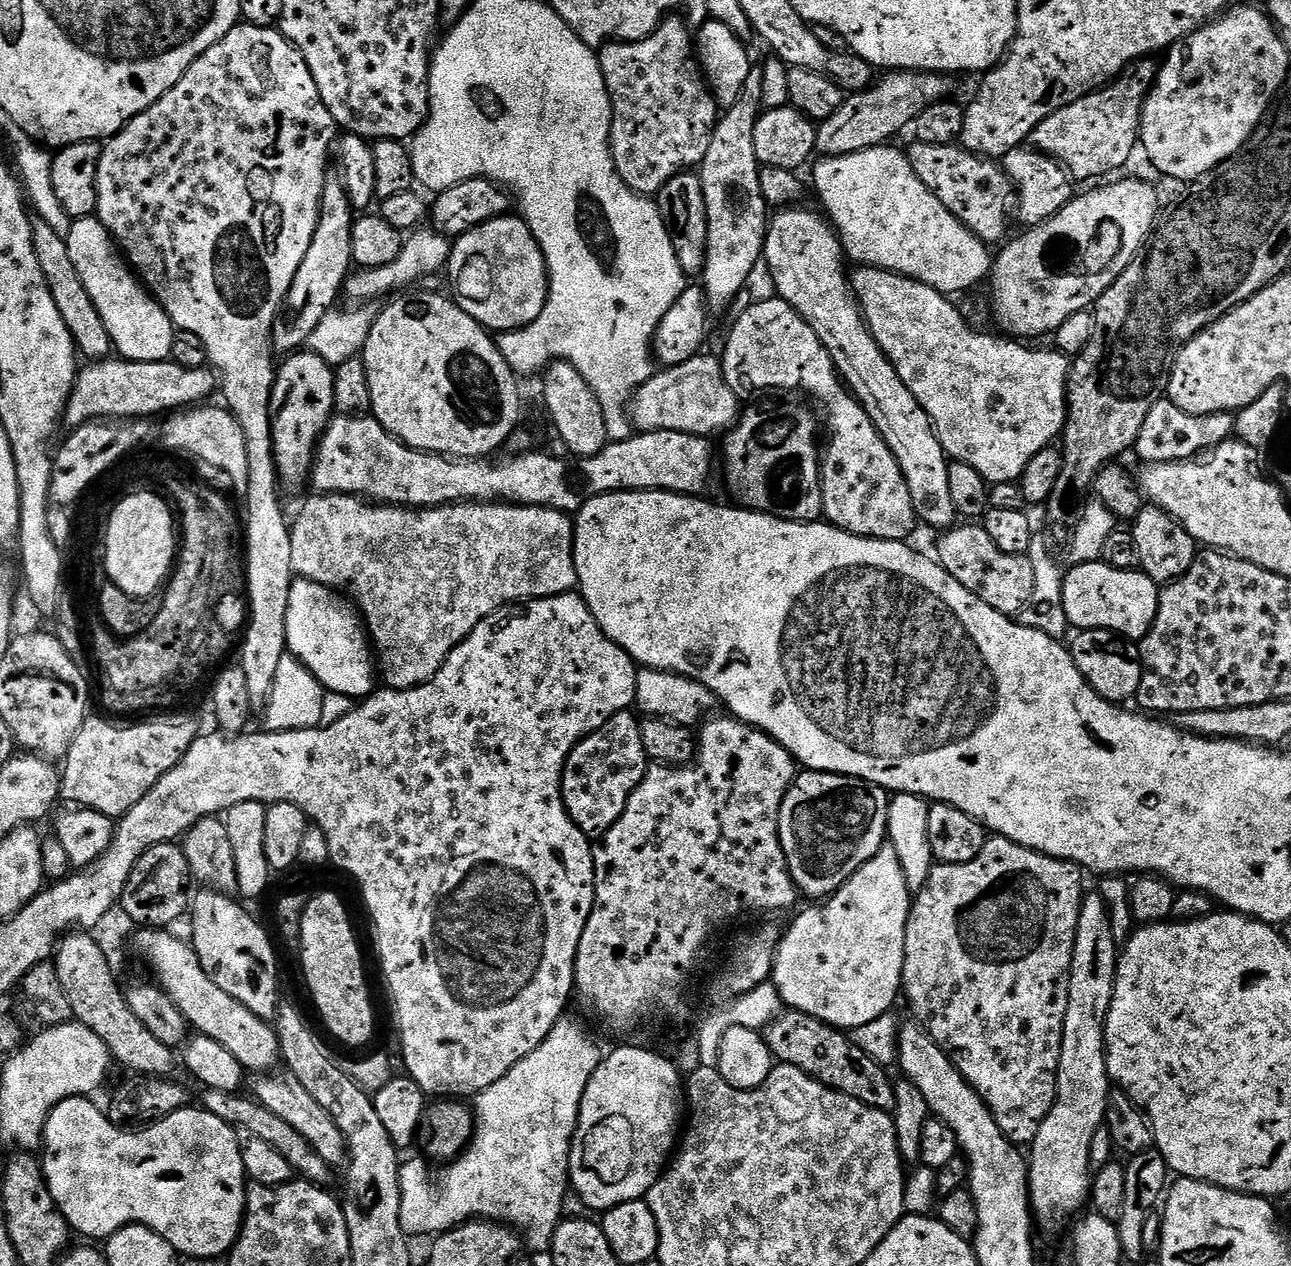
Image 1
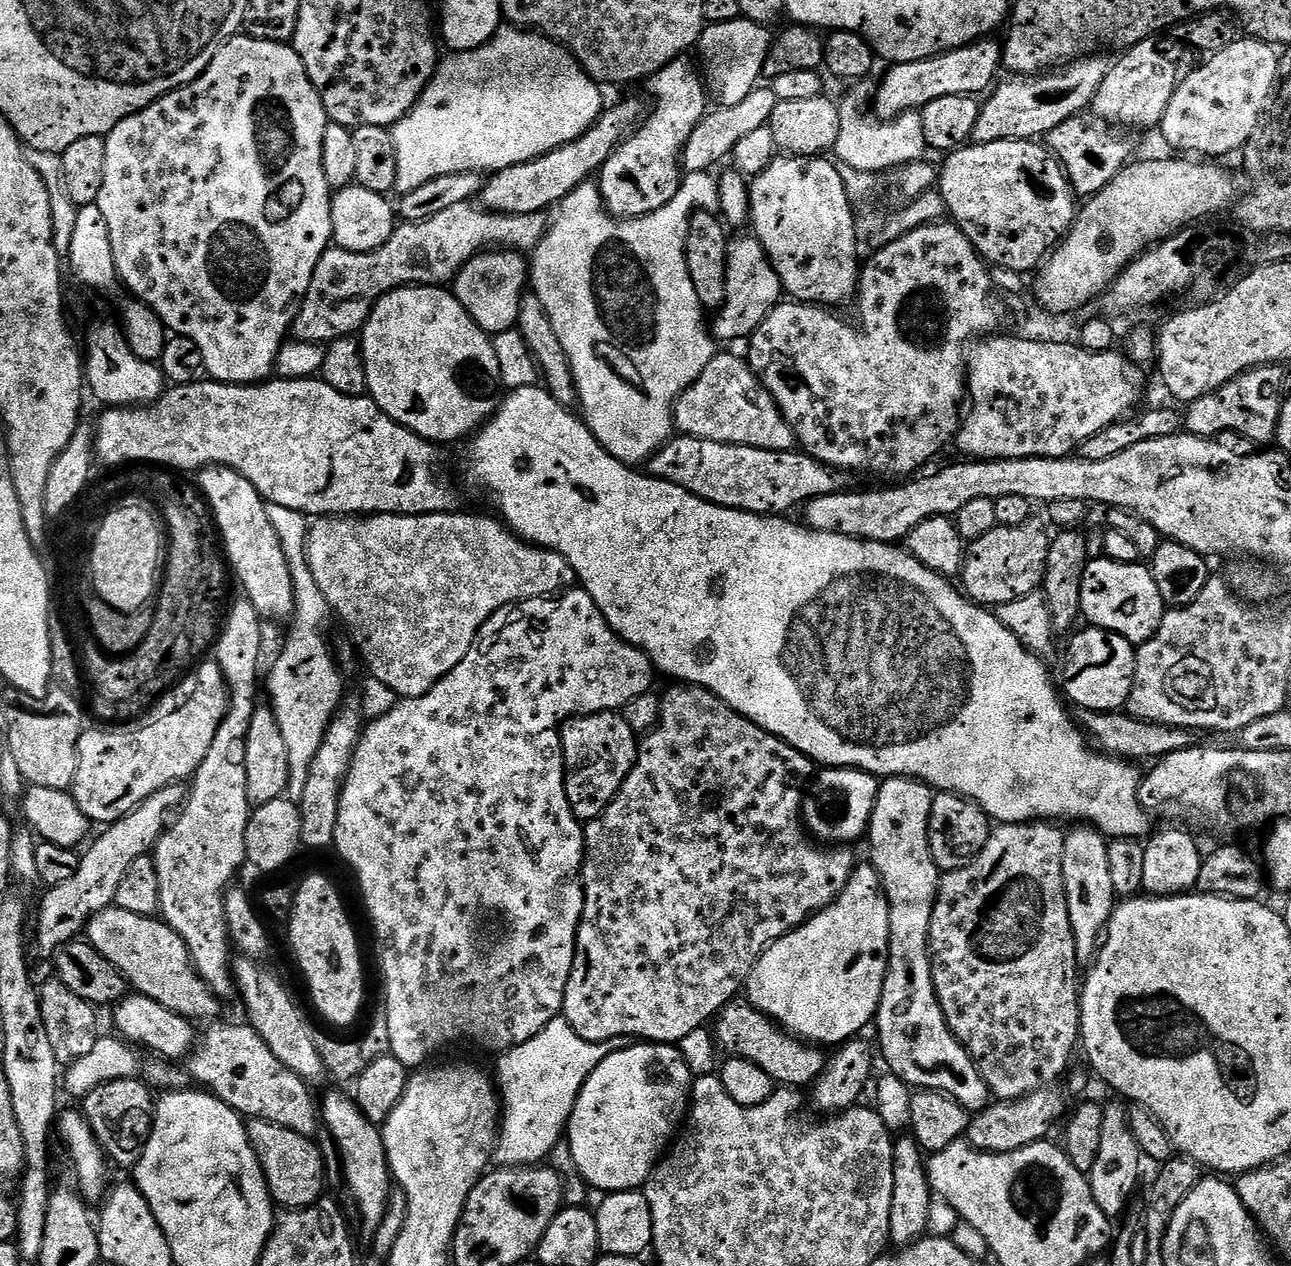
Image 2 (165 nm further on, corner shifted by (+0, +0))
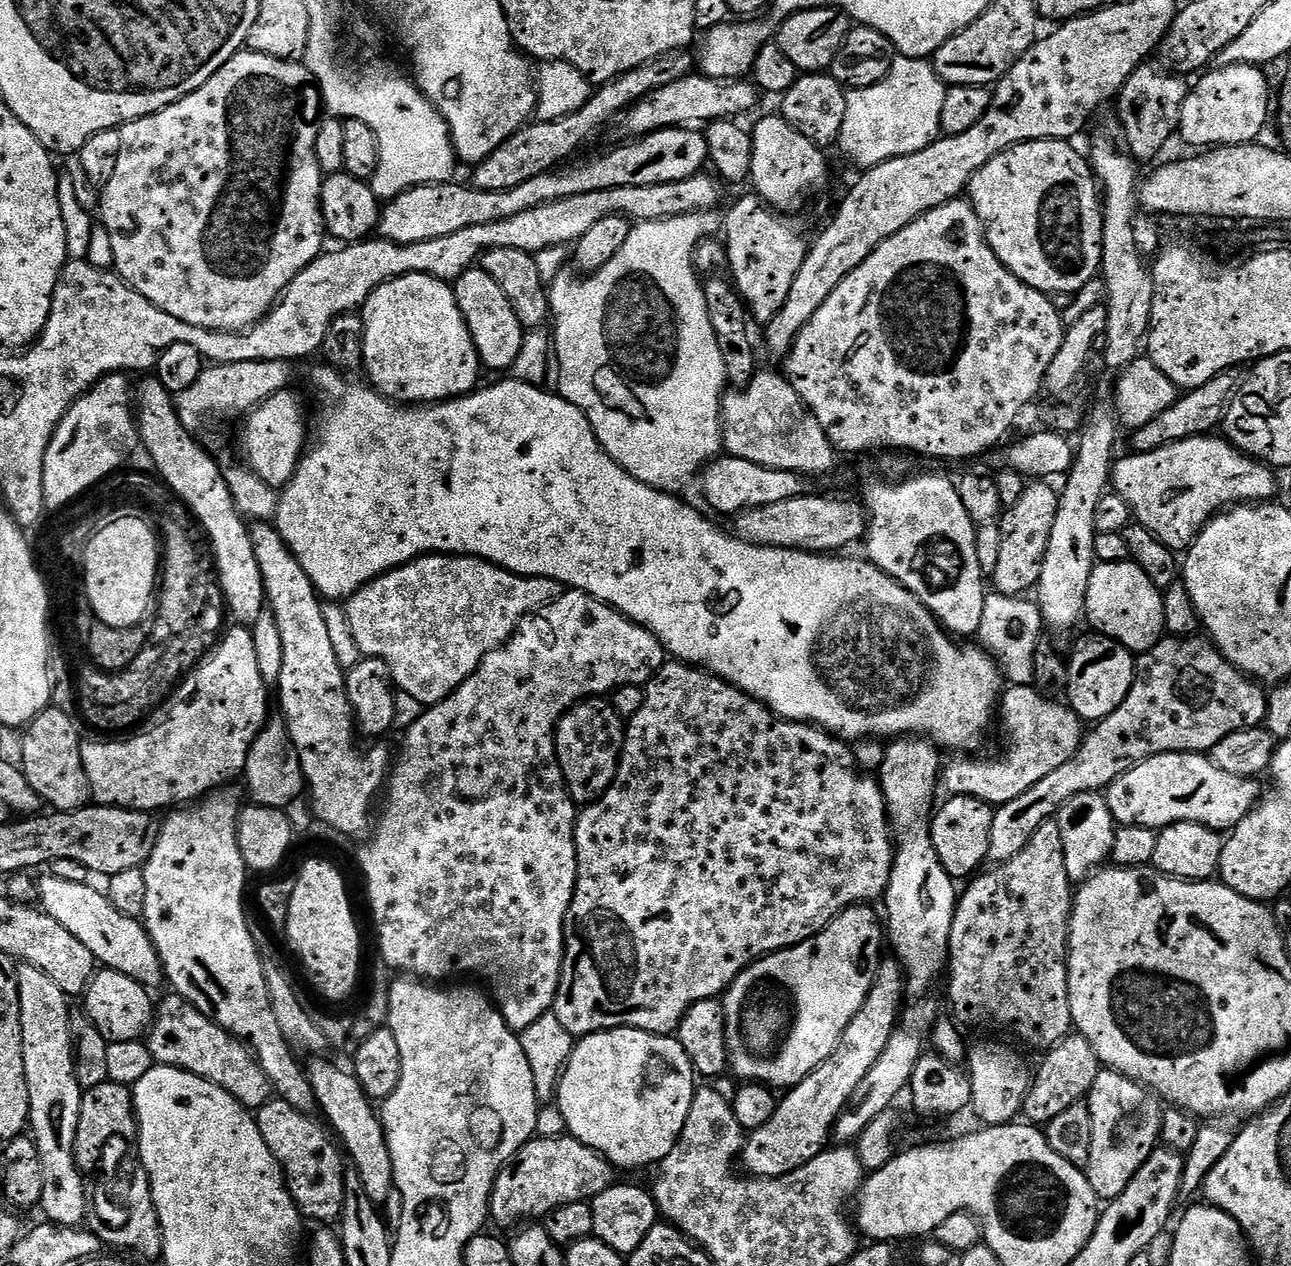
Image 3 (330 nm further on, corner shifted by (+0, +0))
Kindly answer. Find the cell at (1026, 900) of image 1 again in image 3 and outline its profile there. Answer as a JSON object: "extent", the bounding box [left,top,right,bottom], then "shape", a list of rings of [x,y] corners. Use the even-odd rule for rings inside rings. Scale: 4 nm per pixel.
{"extent":[946,818,1074,1050],"shape":[[[1055,818],[1042,822],[1042,826],[1030,838],[1030,842],[1014,858],[1004,864],[989,867],[989,872],[981,871],[967,881],[968,889],[963,889],[962,895],[956,901],[956,913],[950,930],[948,943],[948,963],[946,977],[948,976],[948,1000],[952,1003],[951,1015],[961,1025],[969,1024],[972,1028],[1009,1028],[1028,1048],[1041,1048],[1047,1050],[1063,1044],[1065,1038],[1073,1031],[1072,1011],[1068,997],[1068,920],[1072,917],[1072,902],[1074,888],[1066,874],[1064,865],[1064,851],[1062,850],[1062,834],[1058,830]]]}

